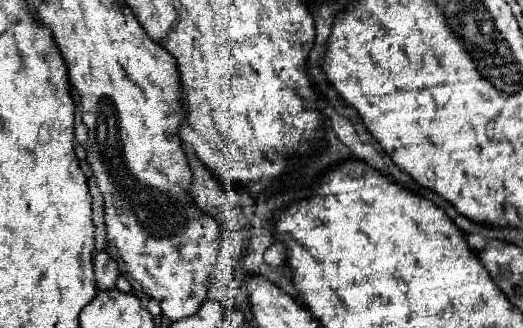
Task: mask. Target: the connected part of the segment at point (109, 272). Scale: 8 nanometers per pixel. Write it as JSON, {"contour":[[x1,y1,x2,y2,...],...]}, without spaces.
{"contour":[[99,251,95,257,93,257,93,271,95,271,95,281,97,281,97,289,101,291,109,291,115,287,115,281,117,281,117,263,105,253,105,251]]}

